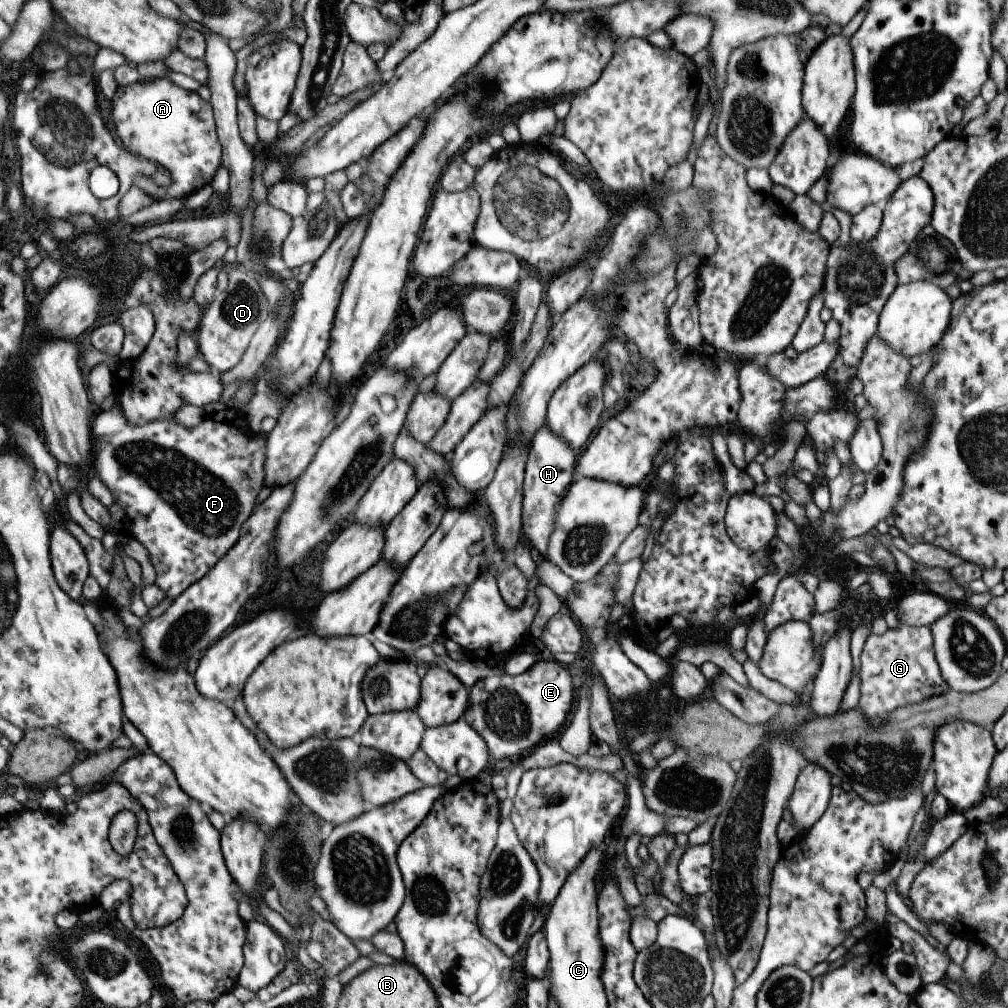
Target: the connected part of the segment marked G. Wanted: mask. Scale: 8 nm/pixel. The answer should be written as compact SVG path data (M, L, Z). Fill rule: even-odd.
M898 622L895 630L887 629L881 636L869 633L860 652L860 685L857 708L868 723L882 723L888 714L902 706L924 701L927 697L944 693L948 688L941 678L934 659L932 636L928 626L910 627Z

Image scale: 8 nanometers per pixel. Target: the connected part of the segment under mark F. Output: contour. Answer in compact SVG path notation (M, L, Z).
M115 400L113 409L110 411L101 410L95 417L92 424L92 436L94 438L94 466L93 471L113 493L114 499L128 514L128 533L135 540L143 544L149 552L149 559L156 570L156 583L175 600L180 597L191 585L200 581L216 564L228 556L232 548L240 541L244 524L252 516L257 504L257 496L261 494L263 486L266 486L266 460L268 459L268 434L255 432L249 427L247 416L239 408L227 406L223 411L216 415L207 415L203 420L192 429L183 428L171 419L157 418L155 422L145 426L133 425L125 416L120 403Z

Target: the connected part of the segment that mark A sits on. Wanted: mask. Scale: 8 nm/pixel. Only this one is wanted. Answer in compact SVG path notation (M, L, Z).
M156 77L150 81L120 87L112 101L112 116L115 127L124 146L133 152L142 153L145 158L165 167L171 173L171 184L160 185L153 177L137 175L133 185L142 188L156 200L168 198L187 198L193 192L211 185L223 164L224 147L215 124L216 114L211 100L203 100L199 92L185 90L170 80L169 77Z

